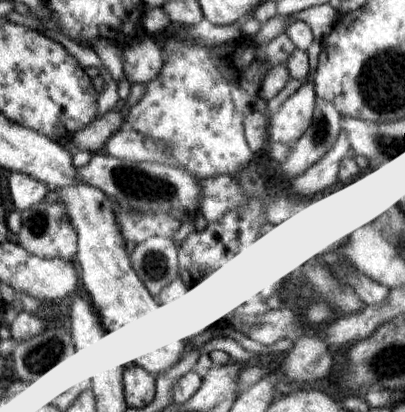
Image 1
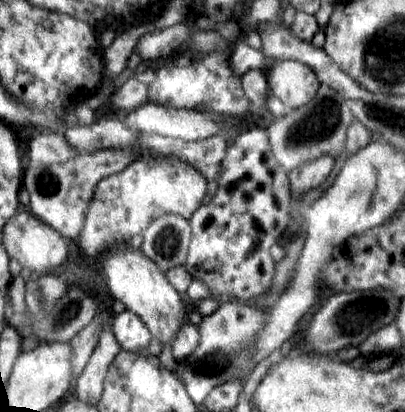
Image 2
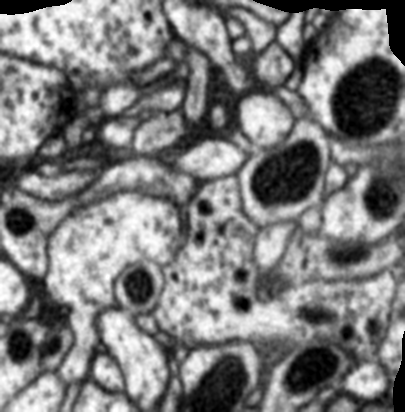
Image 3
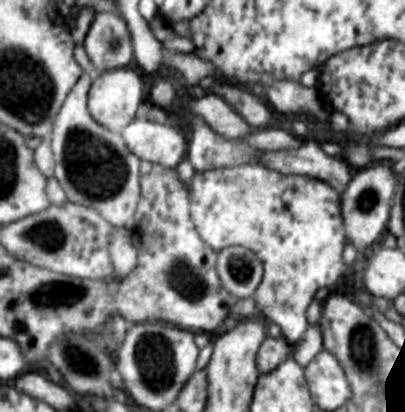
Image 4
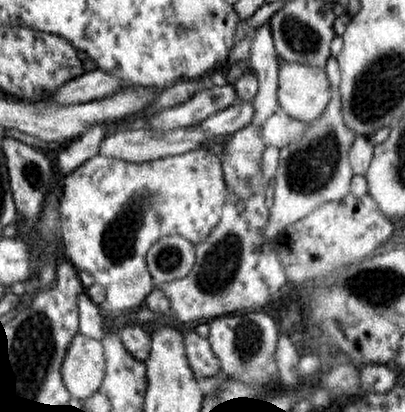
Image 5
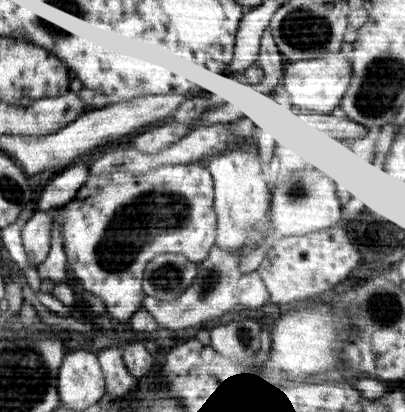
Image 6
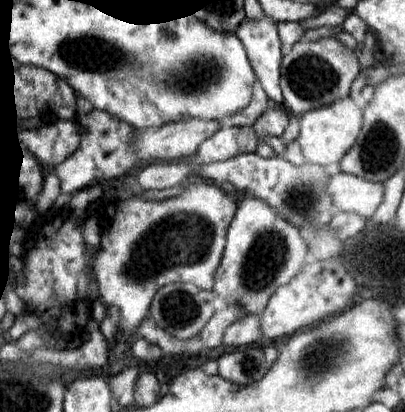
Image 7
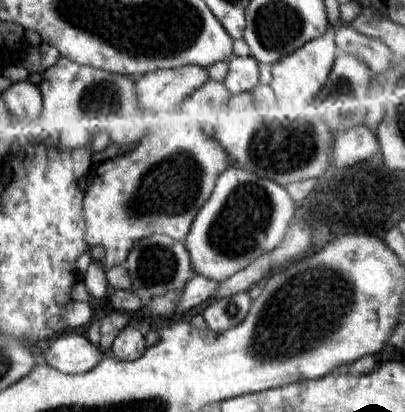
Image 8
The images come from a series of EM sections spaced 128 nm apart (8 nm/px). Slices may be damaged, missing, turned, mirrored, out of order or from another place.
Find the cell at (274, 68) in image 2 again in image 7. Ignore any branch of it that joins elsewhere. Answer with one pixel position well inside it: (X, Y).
(325, 136)

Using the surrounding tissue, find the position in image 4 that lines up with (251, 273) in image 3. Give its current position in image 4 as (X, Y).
(127, 252)

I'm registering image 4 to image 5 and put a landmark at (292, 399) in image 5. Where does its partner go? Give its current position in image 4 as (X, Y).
(110, 409)

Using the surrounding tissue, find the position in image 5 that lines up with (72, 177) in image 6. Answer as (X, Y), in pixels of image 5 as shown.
(80, 157)

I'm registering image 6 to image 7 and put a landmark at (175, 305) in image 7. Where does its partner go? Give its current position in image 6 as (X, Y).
(163, 280)

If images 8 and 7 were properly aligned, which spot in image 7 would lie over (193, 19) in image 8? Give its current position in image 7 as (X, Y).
(226, 69)

